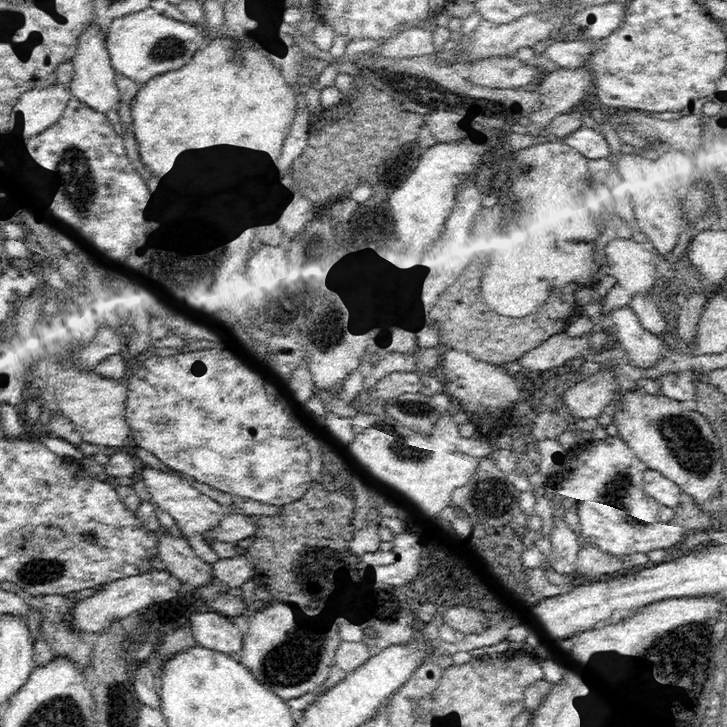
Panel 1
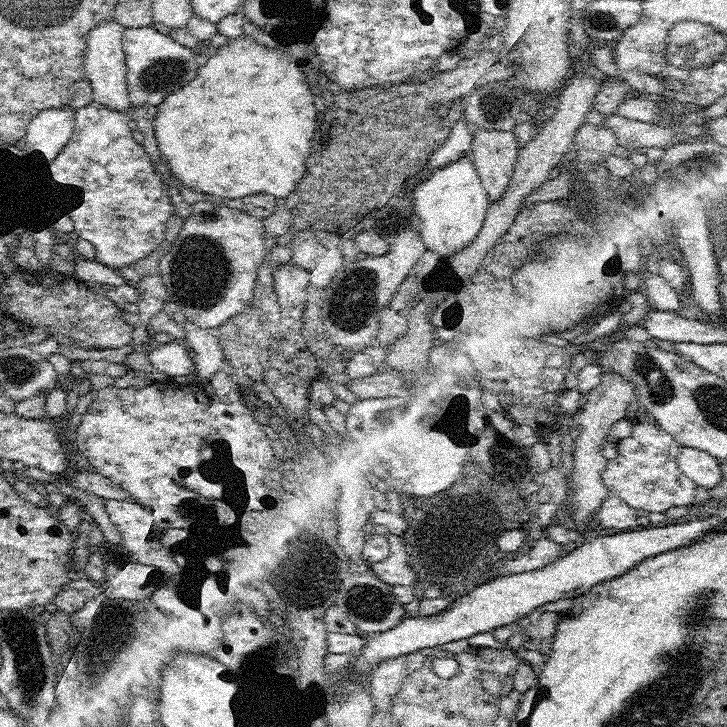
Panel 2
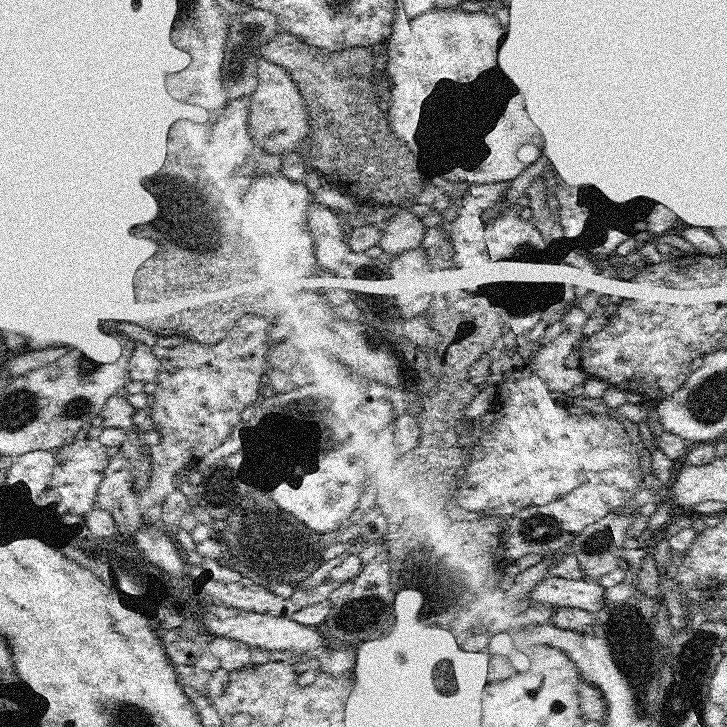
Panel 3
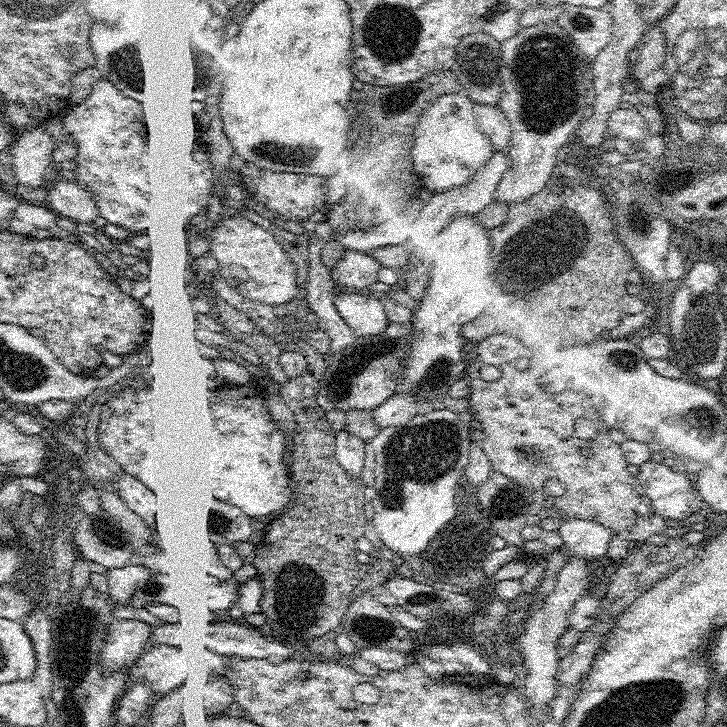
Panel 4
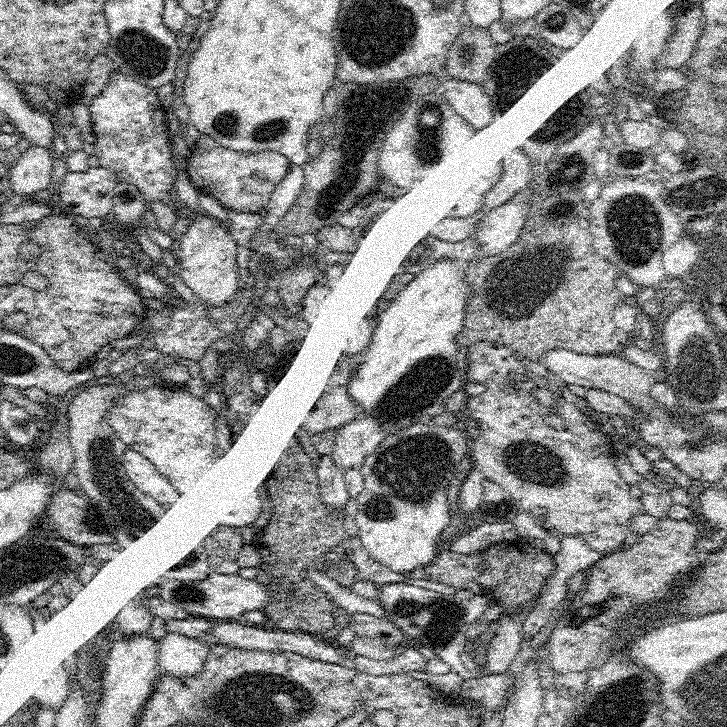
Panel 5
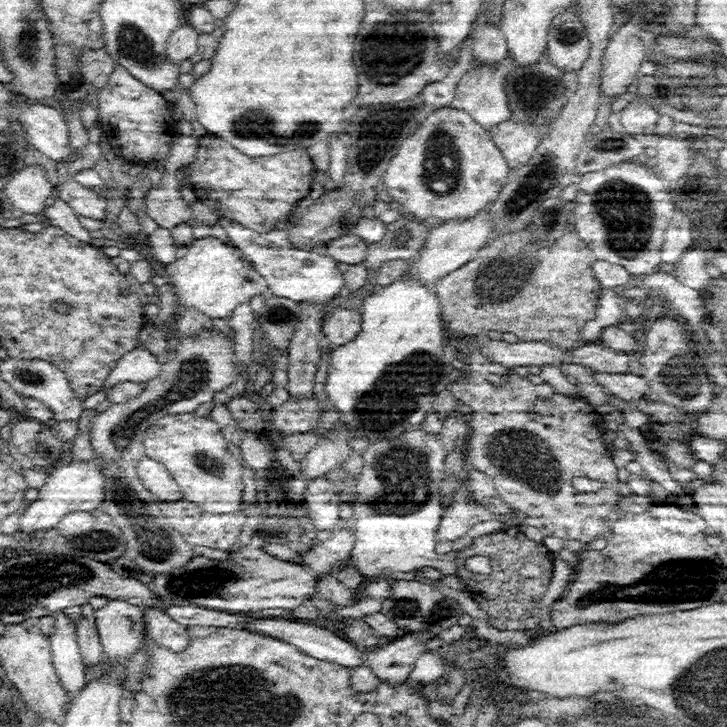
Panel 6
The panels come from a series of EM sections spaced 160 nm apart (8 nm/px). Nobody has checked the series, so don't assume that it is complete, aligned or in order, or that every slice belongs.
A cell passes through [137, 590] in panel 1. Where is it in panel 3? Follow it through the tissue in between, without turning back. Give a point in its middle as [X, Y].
[573, 593]

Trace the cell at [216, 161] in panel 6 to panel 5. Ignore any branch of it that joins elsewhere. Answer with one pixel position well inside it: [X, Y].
[243, 182]

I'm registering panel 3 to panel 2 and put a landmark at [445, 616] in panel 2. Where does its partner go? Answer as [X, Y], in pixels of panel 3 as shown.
[287, 631]

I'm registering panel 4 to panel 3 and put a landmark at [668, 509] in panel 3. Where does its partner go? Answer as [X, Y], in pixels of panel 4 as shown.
[63, 463]

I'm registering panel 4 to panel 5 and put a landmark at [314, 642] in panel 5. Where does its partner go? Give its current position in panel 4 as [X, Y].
[320, 640]

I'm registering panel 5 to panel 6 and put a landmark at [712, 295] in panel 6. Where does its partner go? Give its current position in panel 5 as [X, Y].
[722, 304]

